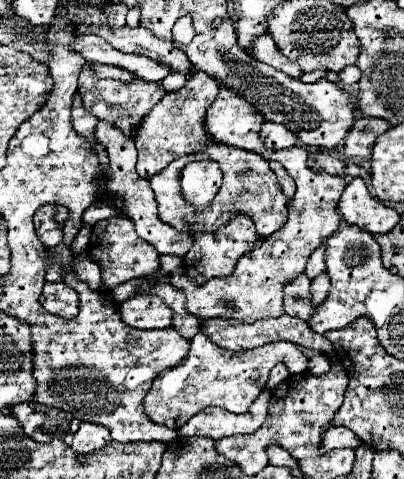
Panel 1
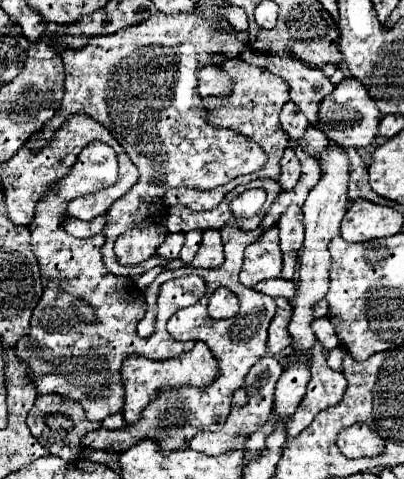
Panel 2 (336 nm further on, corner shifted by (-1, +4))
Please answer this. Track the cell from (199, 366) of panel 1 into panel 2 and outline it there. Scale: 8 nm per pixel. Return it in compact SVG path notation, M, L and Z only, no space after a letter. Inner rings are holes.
M196 342L196 346L190 352L182 352L174 358L168 358L168 360L152 360L152 358L132 354L122 362L122 386L124 386L124 396L126 396L122 416L130 424L138 422L142 408L158 394L160 388L164 388L164 386L198 386L198 388L204 388L204 386L214 382L216 372L218 372L218 362L214 360L212 352L206 348L204 342Z

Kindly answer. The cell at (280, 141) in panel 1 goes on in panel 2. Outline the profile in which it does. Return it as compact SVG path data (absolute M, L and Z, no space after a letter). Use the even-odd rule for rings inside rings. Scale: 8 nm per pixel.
M288 102L282 108L280 122L282 122L282 128L286 130L286 134L294 140L298 140L298 136L302 136L306 132L306 126L308 126L308 120L306 120L304 112L294 102Z

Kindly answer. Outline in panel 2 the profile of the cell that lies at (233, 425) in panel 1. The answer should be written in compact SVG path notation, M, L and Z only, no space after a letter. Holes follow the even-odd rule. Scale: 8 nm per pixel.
M290 140L290 144L292 144L292 148L298 154L300 164L302 164L302 176L300 176L298 184L292 190L288 190L288 192L286 190L280 192L280 196L268 208L268 212L264 214L264 218L262 218L262 222L260 222L260 226L256 230L244 232L236 224L224 224L220 228L222 244L224 244L224 258L226 258L224 264L220 268L214 268L214 270L202 270L202 268L190 268L190 266L184 266L180 270L166 270L166 272L158 274L156 280L150 284L150 288L146 288L146 292L144 292L148 310L146 310L146 316L138 324L138 336L140 338L152 336L152 324L156 322L156 300L158 300L158 294L160 294L160 286L164 282L172 280L174 276L184 276L184 274L198 274L198 276L202 276L208 282L208 292L206 292L204 300L208 300L212 296L212 292L216 288L220 288L220 286L228 288L230 292L234 292L238 296L240 310L232 318L226 318L226 320L214 320L214 318L210 318L210 314L208 314L208 302L202 300L202 302L198 302L198 304L194 304L190 308L180 310L168 322L168 332L170 332L172 338L202 340L202 342L208 344L208 348L214 352L214 358L218 360L218 376L216 376L216 380L210 386L206 386L206 388L194 388L194 386L190 386L190 388L162 388L162 390L158 390L156 398L150 404L146 404L146 408L142 410L142 418L138 422L126 424L120 430L94 430L94 432L88 432L80 440L80 444L84 448L124 452L124 450L132 448L134 444L138 444L142 440L152 440L152 442L156 442L162 448L162 452L174 452L174 450L180 450L180 448L186 450L188 442L192 440L192 436L198 430L214 432L214 430L220 430L224 426L224 422L226 422L226 418L230 414L230 408L232 408L232 394L234 394L234 390L242 386L242 380L244 380L246 372L256 364L256 360L260 360L260 358L264 358L268 354L266 352L268 324L270 324L270 320L274 318L274 312L276 312L274 298L258 294L252 288L246 288L246 286L242 286L238 282L244 246L252 244L262 232L266 232L266 228L276 226L278 216L290 204L302 206L304 200L306 200L306 196L308 196L308 192L316 186L316 182L322 176L318 160L312 158L312 156L306 156L306 152L302 152L302 148L298 148L298 144L294 140Z

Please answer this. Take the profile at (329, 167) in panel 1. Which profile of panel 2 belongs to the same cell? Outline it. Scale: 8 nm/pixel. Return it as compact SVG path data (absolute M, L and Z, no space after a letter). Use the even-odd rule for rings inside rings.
M308 126L306 132L304 132L304 136L302 136L300 140L296 140L296 142L300 144L300 148L302 148L306 154L318 158L318 156L326 150L326 146L328 146L330 140L328 140L328 138L324 136L324 132L318 130L316 126Z

